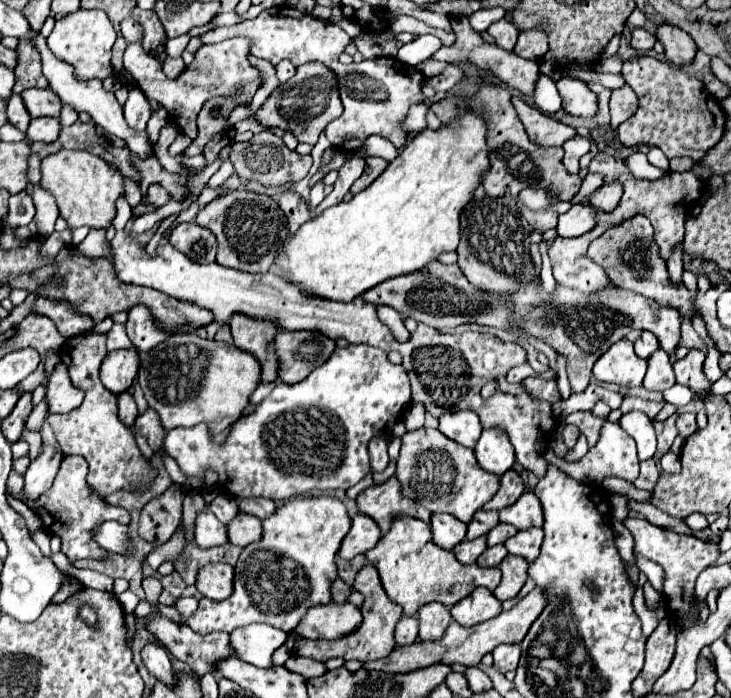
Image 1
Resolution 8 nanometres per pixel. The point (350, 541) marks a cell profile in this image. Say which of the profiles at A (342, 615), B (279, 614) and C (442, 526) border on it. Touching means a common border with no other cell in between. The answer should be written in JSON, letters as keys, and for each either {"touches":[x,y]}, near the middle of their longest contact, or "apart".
{"A":"apart","B":{"touches":[343,538]},"C":"apart"}

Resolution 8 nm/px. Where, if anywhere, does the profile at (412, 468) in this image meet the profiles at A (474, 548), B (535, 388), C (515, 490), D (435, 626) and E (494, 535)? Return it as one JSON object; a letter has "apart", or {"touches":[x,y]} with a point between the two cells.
{"A":"apart","B":"apart","C":{"touches":[494,493]},"D":"apart","E":"apart"}

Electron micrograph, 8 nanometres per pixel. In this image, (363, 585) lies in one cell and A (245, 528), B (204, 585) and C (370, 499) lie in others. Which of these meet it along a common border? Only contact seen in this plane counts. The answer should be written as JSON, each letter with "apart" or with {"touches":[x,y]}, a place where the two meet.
{"A":"apart","B":"apart","C":"apart"}

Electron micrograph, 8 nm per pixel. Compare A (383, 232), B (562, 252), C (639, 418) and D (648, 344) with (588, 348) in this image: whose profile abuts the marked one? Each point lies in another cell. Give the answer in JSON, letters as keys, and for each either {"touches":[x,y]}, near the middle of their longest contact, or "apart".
{"A":{"touches":[385,280]},"B":{"touches":[584,291]},"C":"apart","D":{"touches":[654,336]}}

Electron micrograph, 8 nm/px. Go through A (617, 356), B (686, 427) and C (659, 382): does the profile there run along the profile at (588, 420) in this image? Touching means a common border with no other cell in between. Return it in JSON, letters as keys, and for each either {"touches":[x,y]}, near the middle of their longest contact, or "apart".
{"A":"apart","B":"apart","C":"apart"}

